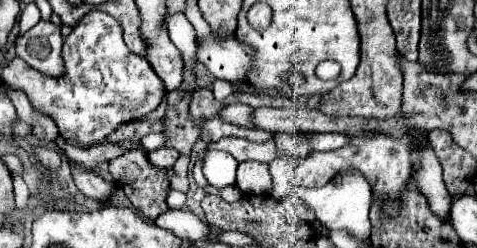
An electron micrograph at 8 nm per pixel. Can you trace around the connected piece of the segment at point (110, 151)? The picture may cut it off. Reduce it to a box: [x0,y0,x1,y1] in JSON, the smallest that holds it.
[55,135,127,169]

